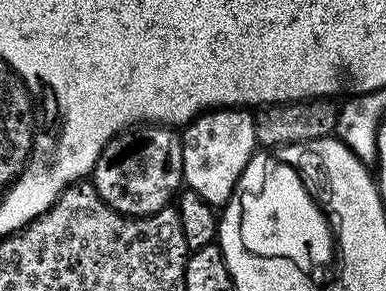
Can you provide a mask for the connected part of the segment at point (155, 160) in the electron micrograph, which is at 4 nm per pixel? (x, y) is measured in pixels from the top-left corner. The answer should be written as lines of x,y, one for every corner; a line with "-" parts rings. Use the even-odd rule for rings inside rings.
138,124
129,130
123,130
100,152
92,171
92,181
100,200
116,212
129,218
143,218
160,212
175,201
176,195
183,189
184,152
182,135
177,129
161,124

